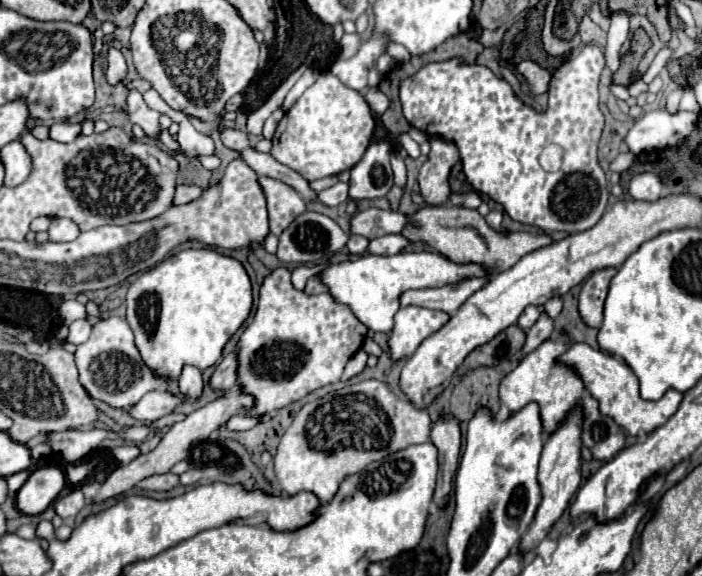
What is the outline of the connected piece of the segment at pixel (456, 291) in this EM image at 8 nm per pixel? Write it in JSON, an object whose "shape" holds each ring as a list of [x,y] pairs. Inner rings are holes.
{"shape":[[[484,279],[484,281],[464,281],[464,285],[446,285],[446,287],[436,287],[436,289],[410,289],[410,291],[404,291],[404,293],[400,295],[400,305],[402,305],[402,307],[406,307],[406,305],[422,305],[422,307],[440,309],[440,311],[452,315],[452,313],[456,313],[456,309],[458,309],[476,289],[480,289],[486,281],[488,281],[488,279]]]}

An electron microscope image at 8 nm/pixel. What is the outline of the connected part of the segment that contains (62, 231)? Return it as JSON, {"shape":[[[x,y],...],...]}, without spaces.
{"shape":[[[60,217],[60,219],[52,221],[48,233],[50,233],[50,241],[60,243],[60,241],[72,241],[72,239],[76,239],[80,235],[80,229],[78,229],[78,225],[72,219]]]}

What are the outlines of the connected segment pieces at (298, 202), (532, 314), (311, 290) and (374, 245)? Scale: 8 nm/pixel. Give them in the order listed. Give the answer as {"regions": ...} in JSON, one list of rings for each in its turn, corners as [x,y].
{"regions":[[[[258,177],[258,183],[264,191],[266,203],[268,203],[268,215],[270,215],[270,233],[280,235],[292,221],[298,217],[306,205],[302,197],[286,183],[272,179],[272,177]]],[[[528,307],[528,309],[524,309],[524,313],[518,317],[518,327],[524,329],[524,331],[528,331],[528,329],[538,321],[538,317],[540,317],[540,309],[538,309],[538,307]]],[[[320,273],[308,279],[308,283],[306,283],[306,293],[308,293],[308,295],[318,295],[318,293],[328,293],[328,287],[326,287],[326,285],[322,283],[322,277],[320,277]]],[[[384,235],[370,239],[368,243],[368,253],[372,255],[396,255],[408,245],[408,239],[402,235]]]]}

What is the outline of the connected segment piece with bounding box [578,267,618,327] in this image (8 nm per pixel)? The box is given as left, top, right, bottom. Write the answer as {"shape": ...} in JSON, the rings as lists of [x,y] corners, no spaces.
{"shape":[[[600,269],[594,271],[588,281],[582,285],[580,291],[580,315],[586,325],[590,327],[600,327],[602,325],[602,311],[604,311],[604,301],[608,295],[608,285],[612,277],[618,273],[618,269]]]}

